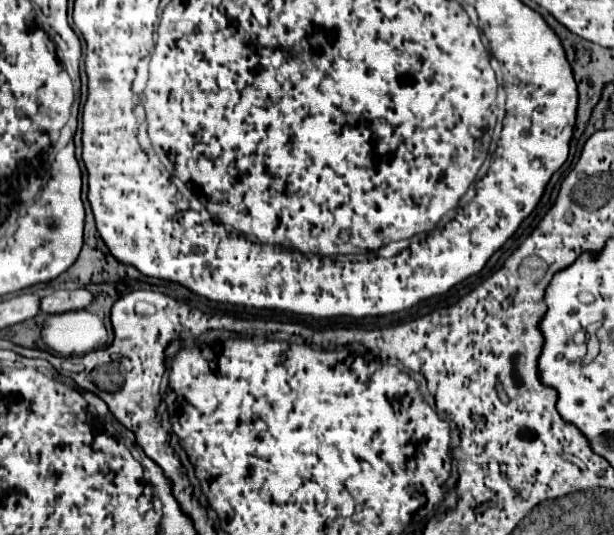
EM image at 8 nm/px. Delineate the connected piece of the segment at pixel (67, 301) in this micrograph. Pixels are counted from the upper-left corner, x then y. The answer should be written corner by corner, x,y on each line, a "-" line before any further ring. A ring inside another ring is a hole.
85,287
59,289
59,291
53,291
53,295
43,297
41,311
43,313
79,311
79,309
87,309
93,301
95,301
95,295
89,289
85,289

